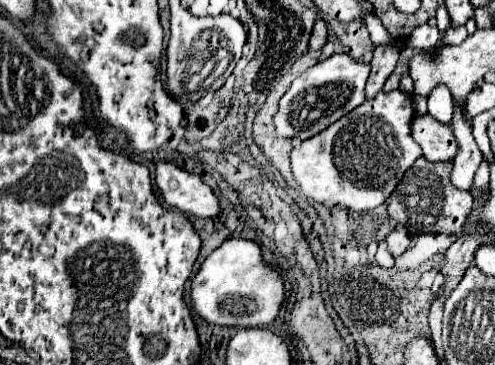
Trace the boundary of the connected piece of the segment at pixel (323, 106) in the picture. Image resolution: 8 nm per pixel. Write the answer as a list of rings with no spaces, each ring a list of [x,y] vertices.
[[[334,54],[330,58],[326,58],[324,62],[318,62],[316,66],[308,68],[306,72],[302,72],[290,86],[290,90],[284,94],[286,98],[280,100],[280,108],[276,114],[276,126],[278,132],[288,136],[296,132],[296,128],[288,128],[286,122],[294,122],[290,118],[294,106],[294,98],[310,98],[310,132],[322,132],[324,128],[328,128],[330,124],[334,124],[338,118],[346,116],[350,110],[354,110],[356,106],[360,106],[366,100],[364,94],[364,86],[370,74],[370,64],[360,62],[360,60],[352,60],[348,54]]]

